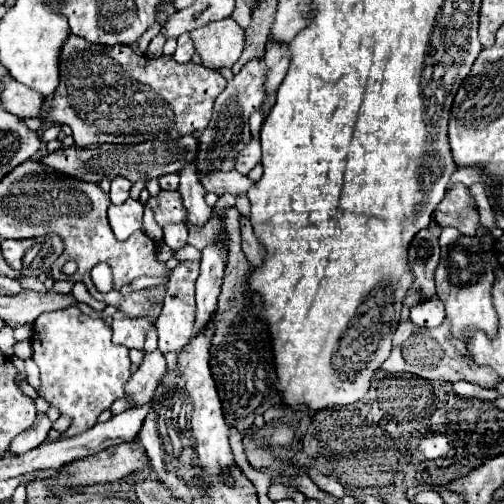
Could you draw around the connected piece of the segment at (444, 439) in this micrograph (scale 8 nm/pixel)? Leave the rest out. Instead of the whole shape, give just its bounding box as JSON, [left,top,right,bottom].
[419,433,453,459]

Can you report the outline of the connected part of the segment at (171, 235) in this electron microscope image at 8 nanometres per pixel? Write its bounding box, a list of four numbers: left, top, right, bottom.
[163,223,187,251]

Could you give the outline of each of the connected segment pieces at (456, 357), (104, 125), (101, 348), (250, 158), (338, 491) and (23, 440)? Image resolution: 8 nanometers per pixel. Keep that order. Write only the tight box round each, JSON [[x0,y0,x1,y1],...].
[[375,319,501,389],[41,35,227,147],[33,307,131,437],[235,139,261,175],[308,469,348,499],[9,415,51,455]]

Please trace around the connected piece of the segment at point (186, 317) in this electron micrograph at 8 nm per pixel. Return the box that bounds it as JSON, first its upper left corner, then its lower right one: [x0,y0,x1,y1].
[155,261,199,353]

